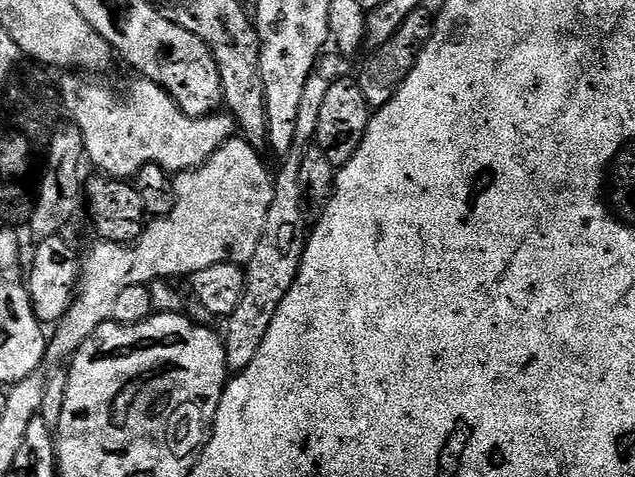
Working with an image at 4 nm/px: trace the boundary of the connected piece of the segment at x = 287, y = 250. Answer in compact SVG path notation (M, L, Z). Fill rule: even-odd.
M316 72L305 80L305 89L301 95L301 104L297 108L297 127L294 133L294 144L282 159L282 166L274 175L274 196L266 216L265 229L257 250L246 263L246 286L242 293L241 303L237 304L227 319L227 334L224 346L227 354L227 366L230 371L241 371L252 362L273 322L273 316L280 308L281 300L288 295L289 289L296 282L303 253L307 247L309 219L303 208L301 196L301 164L308 150L316 141L317 124L321 120L321 103L329 93L332 79L322 72Z

